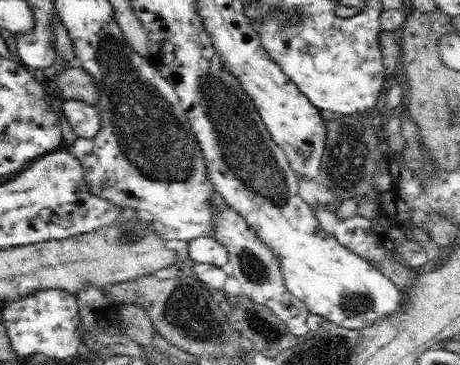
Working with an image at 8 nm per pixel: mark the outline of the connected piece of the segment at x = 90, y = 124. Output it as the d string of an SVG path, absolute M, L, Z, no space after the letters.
M65 100L62 106L71 127L79 138L93 139L101 127L99 108L81 100Z

